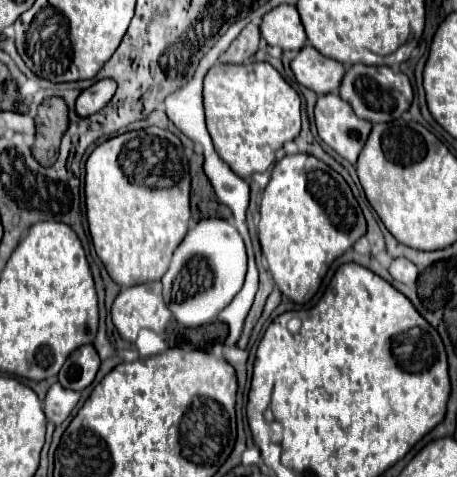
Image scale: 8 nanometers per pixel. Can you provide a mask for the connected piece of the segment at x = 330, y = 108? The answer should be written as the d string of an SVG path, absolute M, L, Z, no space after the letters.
M327 93L317 99L315 123L319 137L343 159L355 165L371 133L371 123L359 119L351 105L347 105L347 101L343 101L337 93Z

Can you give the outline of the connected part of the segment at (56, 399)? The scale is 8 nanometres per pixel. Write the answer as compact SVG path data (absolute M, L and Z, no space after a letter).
M59 383L51 385L51 389L47 391L47 399L45 399L45 415L51 423L61 425L71 411L75 409L75 405L79 403L79 393L71 391L71 389L63 389Z

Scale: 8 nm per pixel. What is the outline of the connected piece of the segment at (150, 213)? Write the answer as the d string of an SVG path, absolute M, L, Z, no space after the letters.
M159 127L117 135L89 155L85 171L89 231L111 279L119 287L161 279L191 217L191 177L179 137Z

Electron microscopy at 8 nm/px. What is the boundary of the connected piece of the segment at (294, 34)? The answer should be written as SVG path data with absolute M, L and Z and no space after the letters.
M279 5L263 17L261 35L269 45L299 51L307 43L307 35L297 7Z

